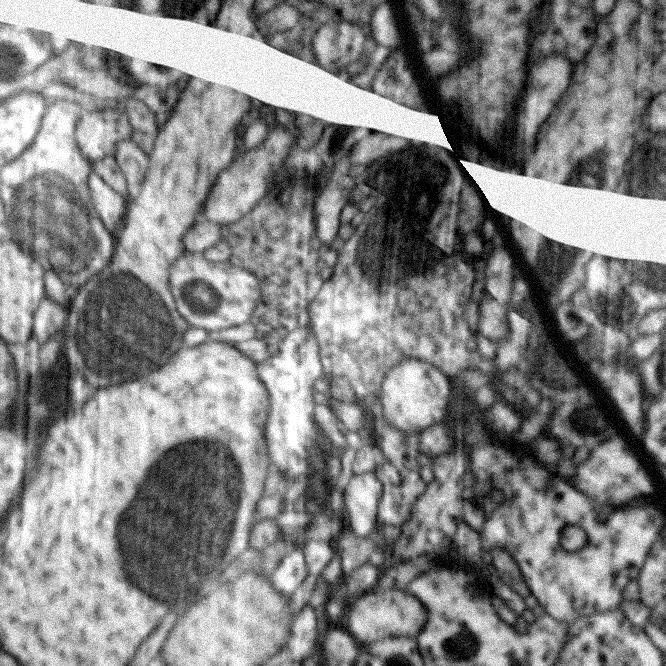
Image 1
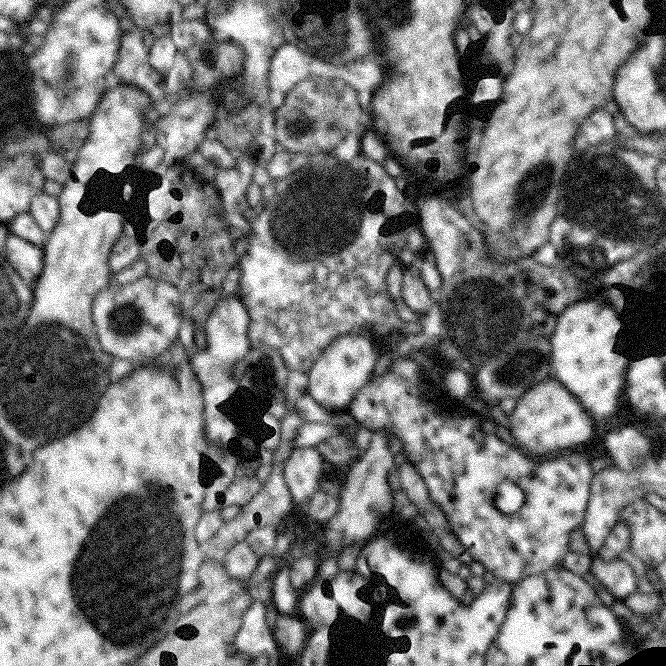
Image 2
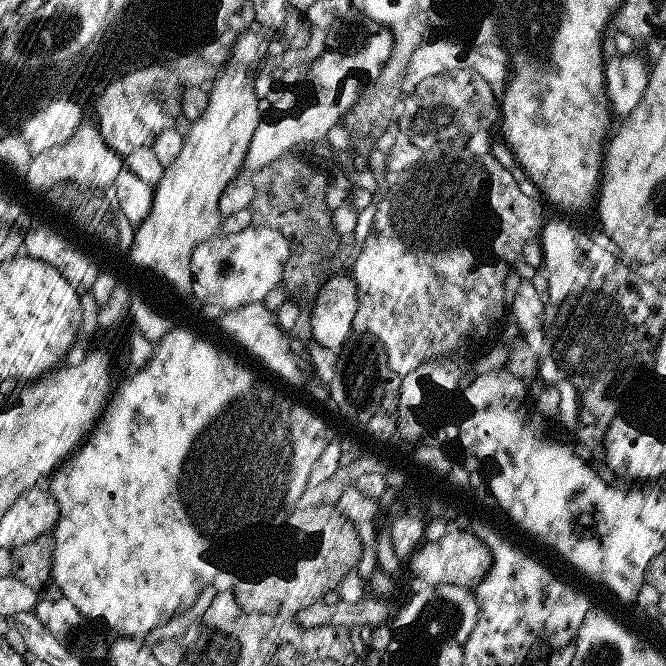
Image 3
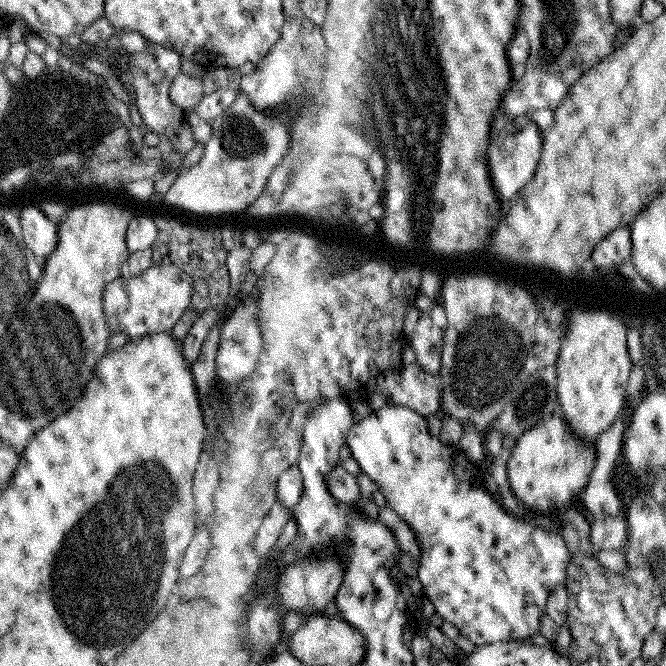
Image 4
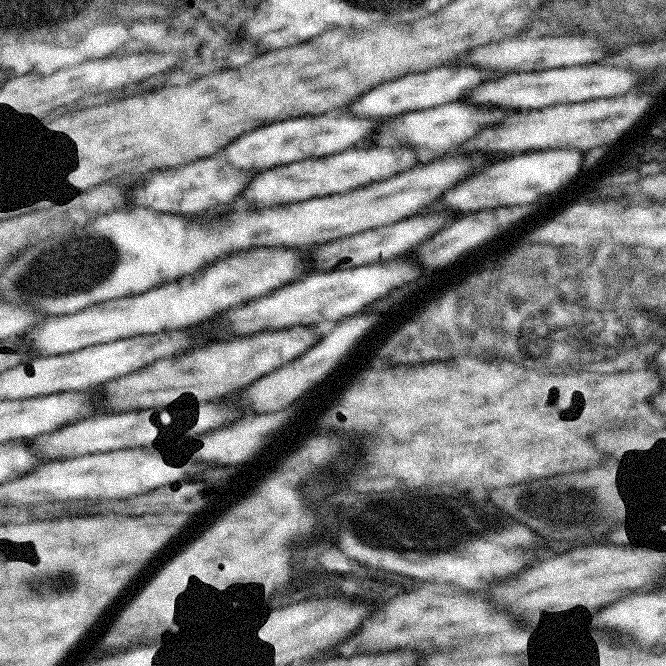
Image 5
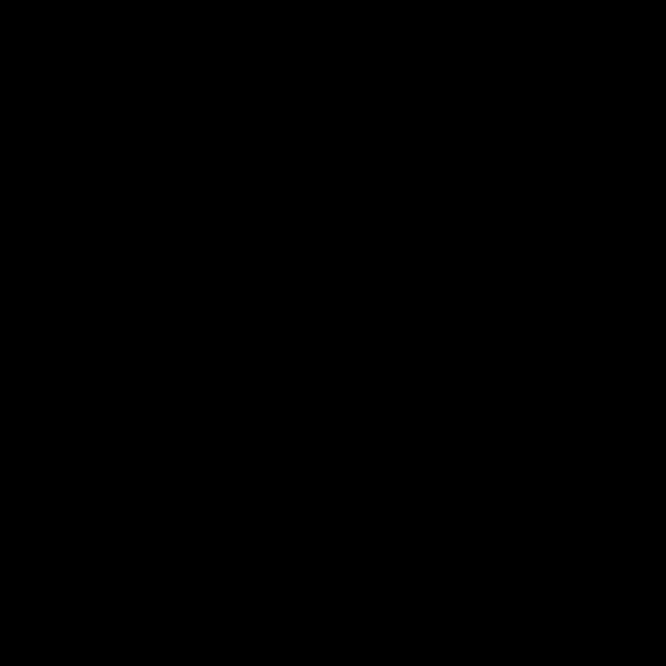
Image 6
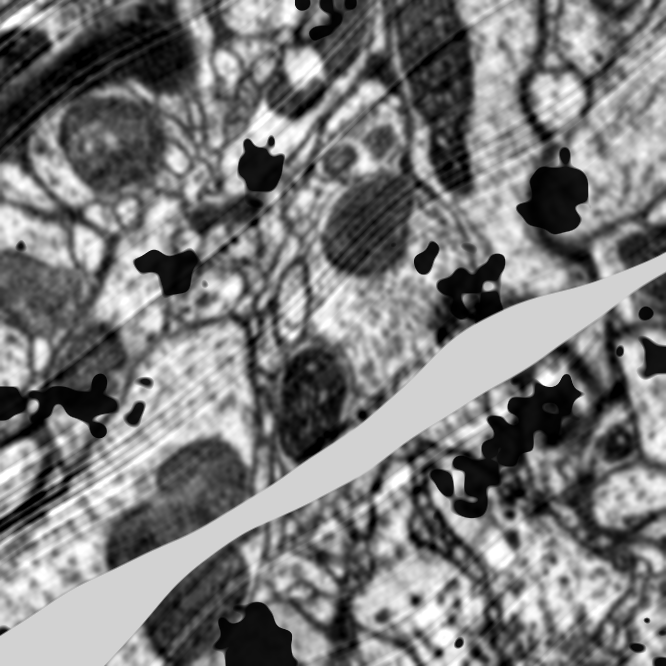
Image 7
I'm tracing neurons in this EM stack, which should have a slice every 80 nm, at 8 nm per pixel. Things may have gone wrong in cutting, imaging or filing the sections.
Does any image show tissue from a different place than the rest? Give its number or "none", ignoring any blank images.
5

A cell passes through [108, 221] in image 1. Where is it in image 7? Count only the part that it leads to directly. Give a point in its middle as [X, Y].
[91, 249]

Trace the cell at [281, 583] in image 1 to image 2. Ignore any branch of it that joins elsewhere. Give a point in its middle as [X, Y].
[240, 562]

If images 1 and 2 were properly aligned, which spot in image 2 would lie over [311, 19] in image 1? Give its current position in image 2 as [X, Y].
[208, 73]

